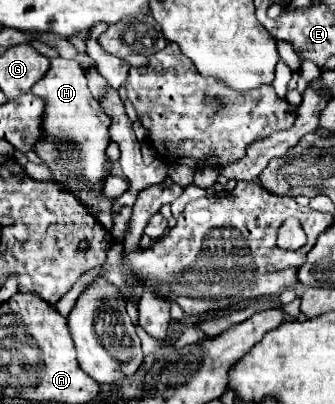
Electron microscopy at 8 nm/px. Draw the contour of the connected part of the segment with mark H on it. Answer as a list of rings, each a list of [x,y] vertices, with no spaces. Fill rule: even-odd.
[[[53,58],[49,72],[33,86],[31,92],[45,100],[45,120],[41,124],[45,136],[37,140],[35,152],[51,170],[51,182],[67,184],[67,192],[73,192],[81,202],[85,202],[85,206],[91,206],[97,220],[107,230],[111,230],[113,200],[97,194],[103,190],[105,180],[111,176],[111,168],[107,166],[109,158],[105,154],[107,146],[111,144],[109,116],[101,112],[99,102],[91,96],[81,66],[75,60]]]

